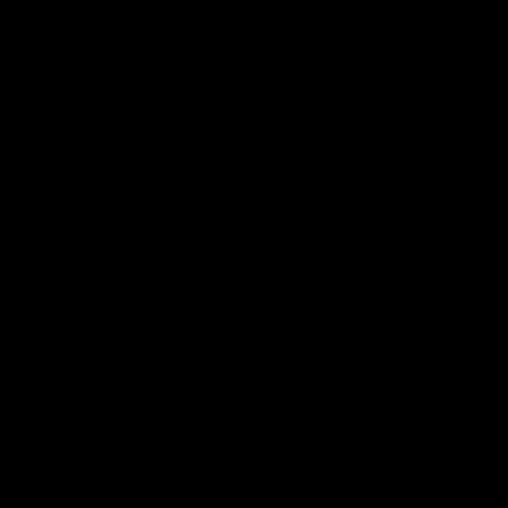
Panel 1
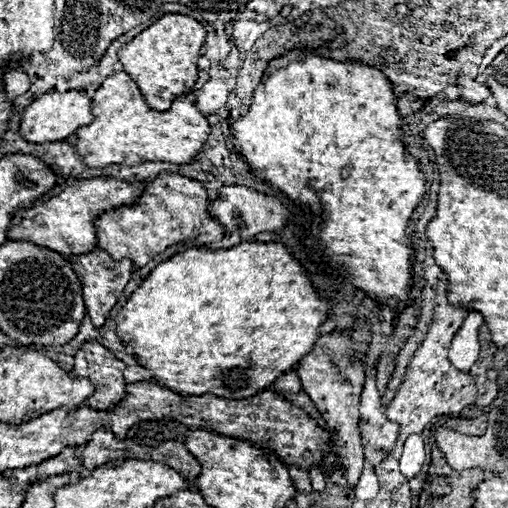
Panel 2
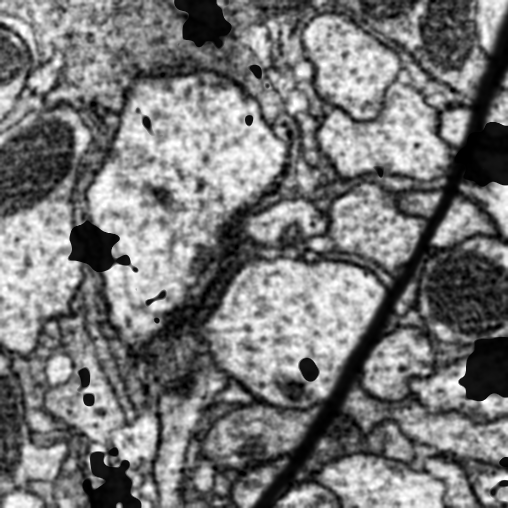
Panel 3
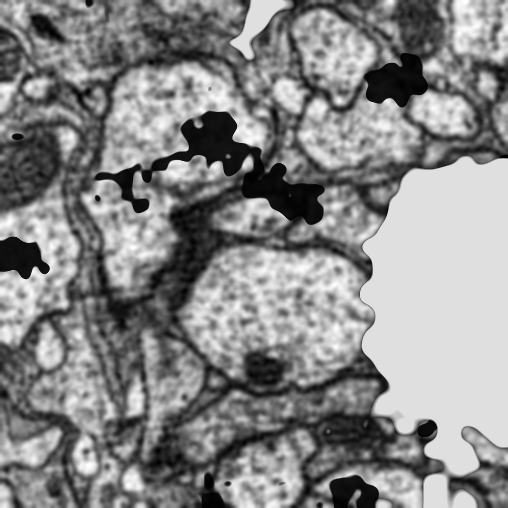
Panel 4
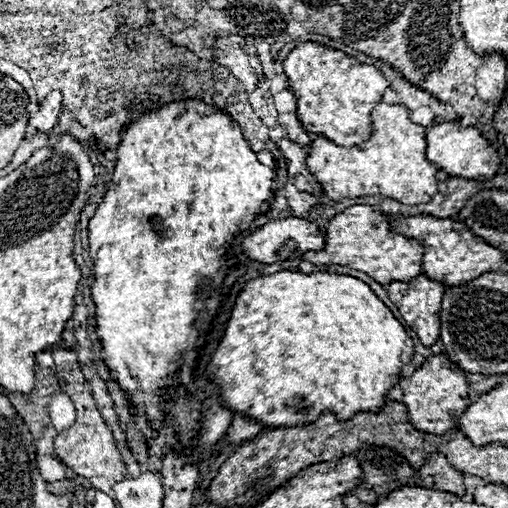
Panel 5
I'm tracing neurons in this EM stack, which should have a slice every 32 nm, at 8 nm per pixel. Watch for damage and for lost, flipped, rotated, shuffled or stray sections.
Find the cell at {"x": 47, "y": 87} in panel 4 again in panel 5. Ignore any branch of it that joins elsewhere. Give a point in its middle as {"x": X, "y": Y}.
{"x": 44, "y": 121}

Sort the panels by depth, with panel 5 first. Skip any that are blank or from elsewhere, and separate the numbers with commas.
5, 3, 2, 4

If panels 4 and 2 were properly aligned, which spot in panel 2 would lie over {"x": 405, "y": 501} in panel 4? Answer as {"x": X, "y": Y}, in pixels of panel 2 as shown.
{"x": 103, "y": 500}

